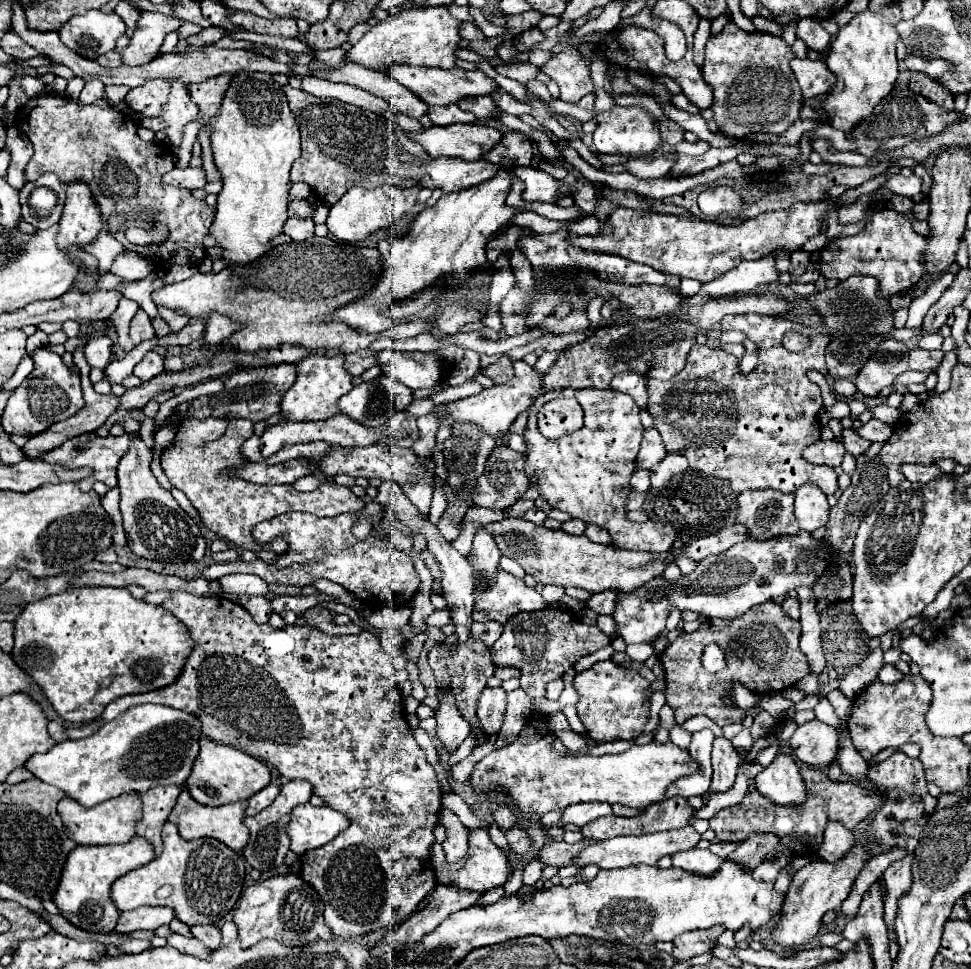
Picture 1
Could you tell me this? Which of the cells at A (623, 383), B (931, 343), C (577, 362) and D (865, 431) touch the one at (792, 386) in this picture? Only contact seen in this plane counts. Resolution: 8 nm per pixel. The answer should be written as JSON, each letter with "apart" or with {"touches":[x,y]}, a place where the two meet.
{"A":{"touches":[647,394]},"B":"apart","C":{"touches":[677,372]},"D":"apart"}

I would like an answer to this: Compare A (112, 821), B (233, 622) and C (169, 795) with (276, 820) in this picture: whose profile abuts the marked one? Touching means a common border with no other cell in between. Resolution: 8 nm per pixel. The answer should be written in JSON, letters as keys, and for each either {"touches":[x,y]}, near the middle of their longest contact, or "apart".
{"A":"apart","B":{"touches":[304,780]},"C":"apart"}

